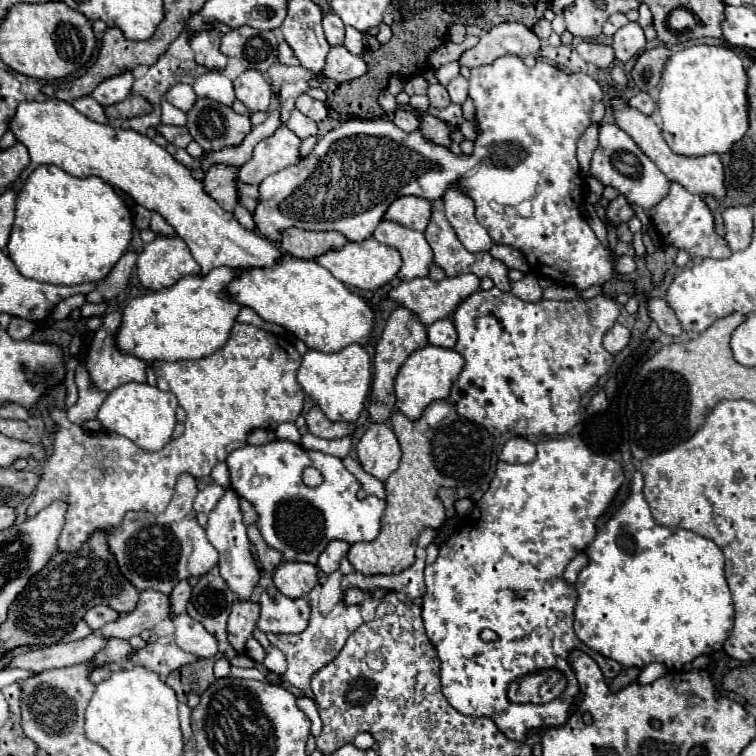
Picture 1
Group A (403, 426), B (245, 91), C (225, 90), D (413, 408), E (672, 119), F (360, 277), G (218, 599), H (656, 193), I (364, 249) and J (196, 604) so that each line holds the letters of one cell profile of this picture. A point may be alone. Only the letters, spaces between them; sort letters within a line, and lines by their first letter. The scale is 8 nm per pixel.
A
B
C
D
E
F I
G J
H

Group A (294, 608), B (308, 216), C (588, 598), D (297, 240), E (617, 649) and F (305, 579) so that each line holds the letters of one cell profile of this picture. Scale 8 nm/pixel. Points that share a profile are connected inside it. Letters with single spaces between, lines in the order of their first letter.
A
B
C E
D
F

